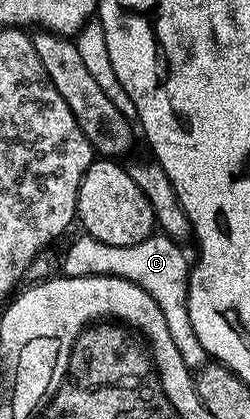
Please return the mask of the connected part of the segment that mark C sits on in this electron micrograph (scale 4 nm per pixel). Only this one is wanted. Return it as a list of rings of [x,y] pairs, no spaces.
[[[86,234],[73,241],[65,252],[59,268],[66,278],[78,278],[89,275],[115,275],[116,278],[130,279],[132,283],[139,284],[147,291],[152,299],[159,304],[163,312],[164,320],[167,322],[168,332],[175,348],[183,356],[191,372],[201,370],[208,365],[209,357],[195,330],[191,326],[190,313],[187,312],[187,292],[189,291],[189,262],[181,250],[178,241],[162,234],[152,234],[143,241],[131,245],[111,245],[95,240]]]

